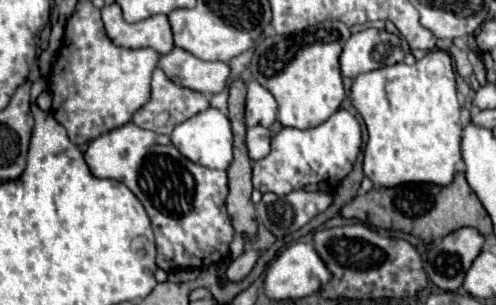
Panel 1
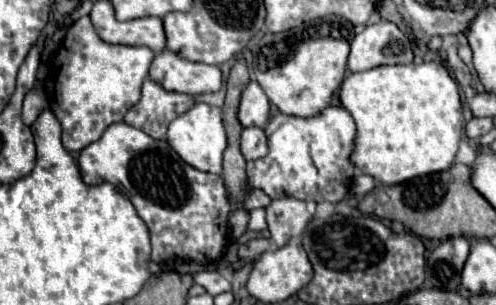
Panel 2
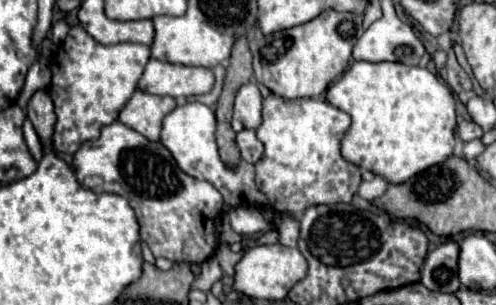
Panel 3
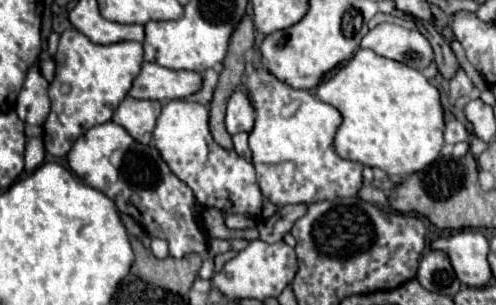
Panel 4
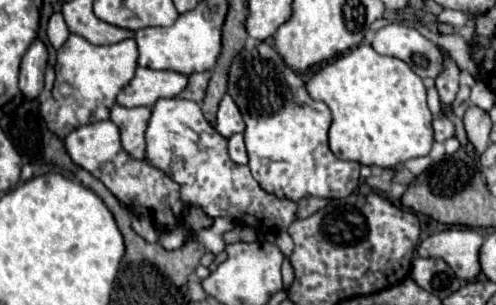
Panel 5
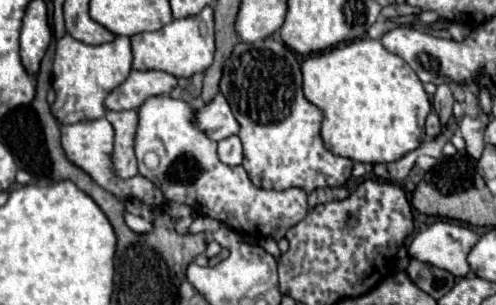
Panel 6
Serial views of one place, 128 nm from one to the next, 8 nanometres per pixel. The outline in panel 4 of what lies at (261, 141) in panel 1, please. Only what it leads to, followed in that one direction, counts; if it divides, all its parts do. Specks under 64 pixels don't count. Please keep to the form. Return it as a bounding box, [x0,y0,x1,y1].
[232,132,252,162]

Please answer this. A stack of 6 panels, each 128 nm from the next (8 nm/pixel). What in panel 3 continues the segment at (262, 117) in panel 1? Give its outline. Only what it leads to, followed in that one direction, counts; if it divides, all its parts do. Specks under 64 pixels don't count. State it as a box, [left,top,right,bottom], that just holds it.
[232,82,262,132]

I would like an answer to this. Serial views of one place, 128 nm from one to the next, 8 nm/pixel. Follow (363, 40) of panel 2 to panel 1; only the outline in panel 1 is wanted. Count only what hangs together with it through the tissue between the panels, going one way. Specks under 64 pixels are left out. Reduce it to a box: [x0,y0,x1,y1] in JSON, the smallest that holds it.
[340,28,404,78]

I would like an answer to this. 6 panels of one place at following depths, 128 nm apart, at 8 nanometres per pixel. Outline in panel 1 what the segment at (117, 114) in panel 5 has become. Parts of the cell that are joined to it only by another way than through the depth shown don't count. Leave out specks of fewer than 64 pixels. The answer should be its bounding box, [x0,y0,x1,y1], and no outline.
[132,68,210,134]

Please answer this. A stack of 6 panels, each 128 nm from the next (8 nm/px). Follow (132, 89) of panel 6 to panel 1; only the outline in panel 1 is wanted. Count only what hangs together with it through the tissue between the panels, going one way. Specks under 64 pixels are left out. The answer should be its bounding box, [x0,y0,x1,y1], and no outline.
[158,48,230,94]

